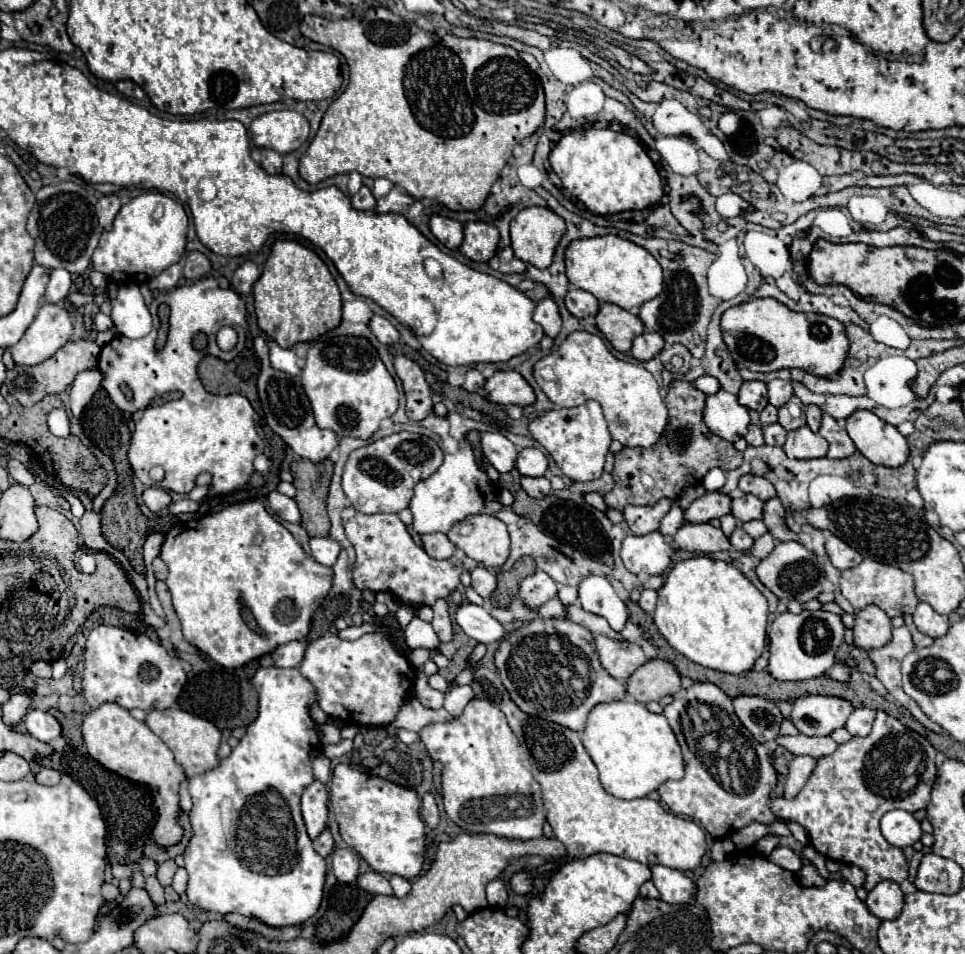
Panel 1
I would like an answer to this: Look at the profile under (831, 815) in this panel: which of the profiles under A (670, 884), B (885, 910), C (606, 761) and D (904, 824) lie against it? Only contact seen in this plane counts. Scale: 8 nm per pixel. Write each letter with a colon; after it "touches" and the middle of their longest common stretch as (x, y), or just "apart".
A: apart
B: touches (882, 881)
C: apart
D: touches (881, 830)

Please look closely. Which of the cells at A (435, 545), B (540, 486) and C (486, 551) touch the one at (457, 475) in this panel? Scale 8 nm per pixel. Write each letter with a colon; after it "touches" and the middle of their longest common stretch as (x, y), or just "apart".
A: touches (433, 532)
B: apart
C: touches (478, 513)

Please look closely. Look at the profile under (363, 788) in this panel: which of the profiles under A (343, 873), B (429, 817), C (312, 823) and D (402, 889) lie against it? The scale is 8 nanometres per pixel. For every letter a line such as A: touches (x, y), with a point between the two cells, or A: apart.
A: touches (354, 850)
B: touches (421, 816)
C: touches (328, 798)
D: touches (400, 876)

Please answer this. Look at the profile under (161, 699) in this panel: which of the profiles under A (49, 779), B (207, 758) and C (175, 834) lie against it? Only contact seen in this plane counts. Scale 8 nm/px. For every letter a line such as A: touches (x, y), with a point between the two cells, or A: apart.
A: apart
B: touches (161, 709)
C: touches (113, 703)

